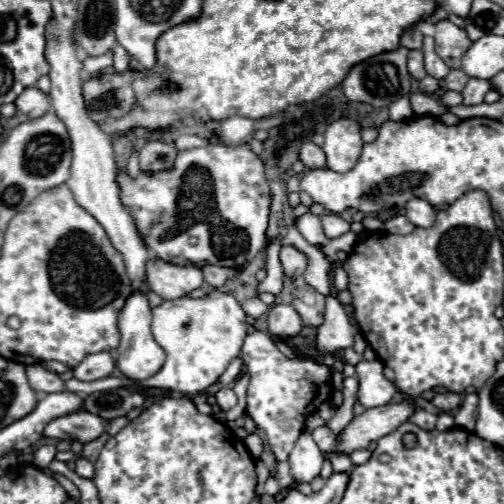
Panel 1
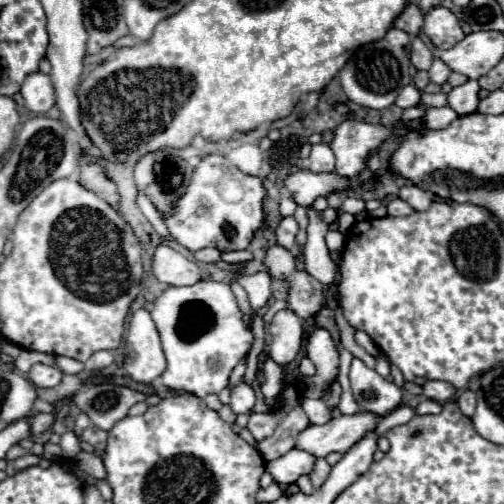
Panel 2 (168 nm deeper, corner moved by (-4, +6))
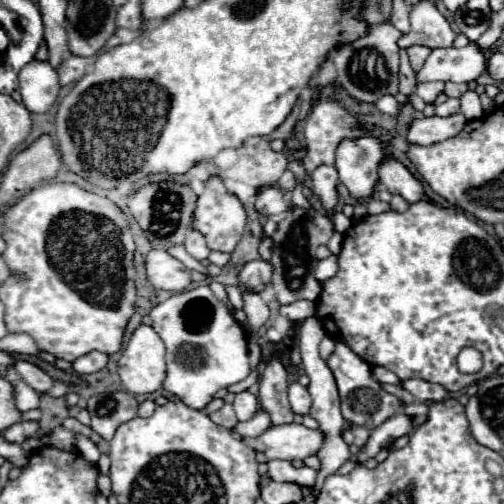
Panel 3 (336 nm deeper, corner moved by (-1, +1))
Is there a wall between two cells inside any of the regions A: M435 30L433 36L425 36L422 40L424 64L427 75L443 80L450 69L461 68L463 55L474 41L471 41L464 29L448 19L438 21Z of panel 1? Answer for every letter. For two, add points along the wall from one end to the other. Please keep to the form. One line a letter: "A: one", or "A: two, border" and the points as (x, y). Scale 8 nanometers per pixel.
A: two, border (433, 35), (436, 54), (450, 68)

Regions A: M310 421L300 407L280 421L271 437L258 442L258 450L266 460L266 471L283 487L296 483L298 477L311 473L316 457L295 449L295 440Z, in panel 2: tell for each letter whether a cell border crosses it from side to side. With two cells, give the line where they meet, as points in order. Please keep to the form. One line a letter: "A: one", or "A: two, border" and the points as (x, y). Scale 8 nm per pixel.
A: two, border (294, 448), (280, 456), (266, 462)

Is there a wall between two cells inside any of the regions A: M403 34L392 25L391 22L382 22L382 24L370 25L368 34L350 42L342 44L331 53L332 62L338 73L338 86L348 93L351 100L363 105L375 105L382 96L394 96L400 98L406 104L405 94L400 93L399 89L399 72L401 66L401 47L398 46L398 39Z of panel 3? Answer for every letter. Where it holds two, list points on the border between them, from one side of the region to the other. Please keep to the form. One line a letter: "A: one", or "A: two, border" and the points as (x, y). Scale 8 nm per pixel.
A: one

